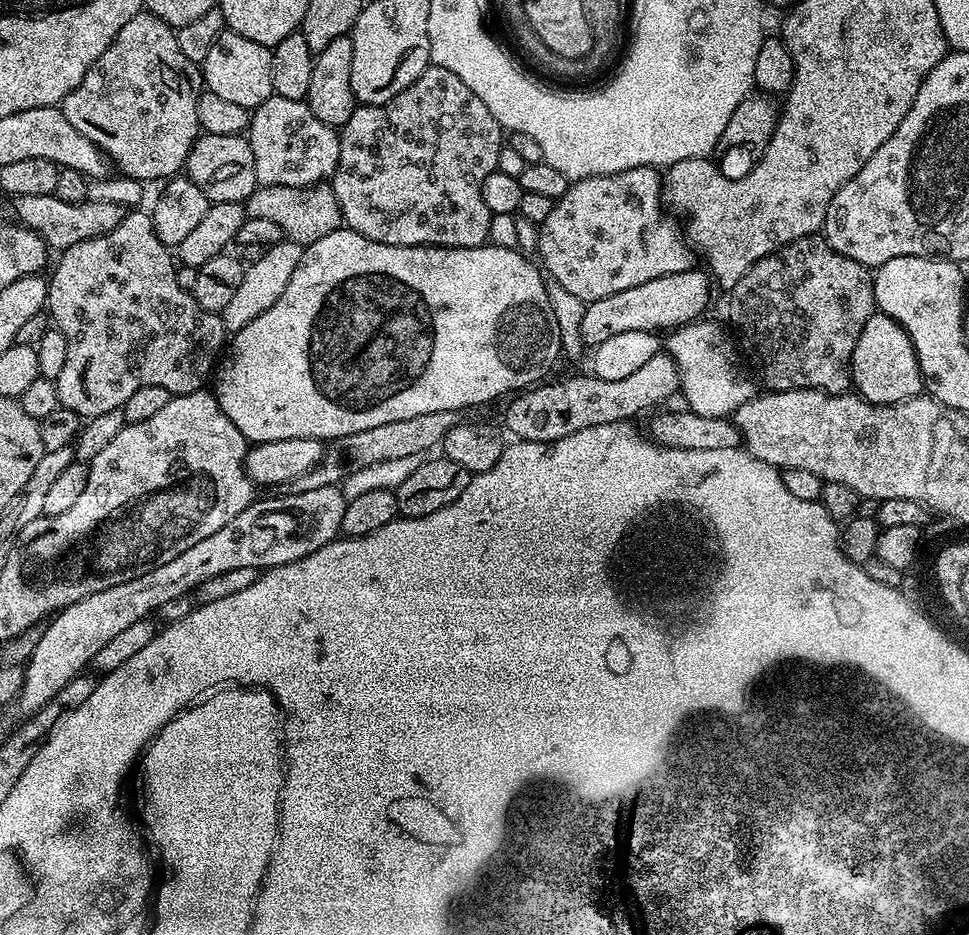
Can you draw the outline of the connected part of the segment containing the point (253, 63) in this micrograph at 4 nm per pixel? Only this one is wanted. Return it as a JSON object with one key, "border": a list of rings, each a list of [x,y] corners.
{"border":[[[225,30],[218,42],[210,46],[210,54],[206,54],[202,65],[202,84],[207,91],[218,94],[218,98],[226,98],[226,102],[254,109],[274,95],[272,49],[258,42],[250,42],[250,38],[242,38],[242,34]]]}

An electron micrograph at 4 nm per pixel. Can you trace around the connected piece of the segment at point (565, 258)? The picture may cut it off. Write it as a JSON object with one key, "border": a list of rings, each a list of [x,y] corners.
{"border":[[[634,166],[630,170],[593,174],[585,180],[569,183],[566,192],[554,200],[546,222],[539,225],[540,237],[536,240],[540,247],[539,263],[554,283],[562,286],[562,290],[570,290],[574,298],[585,302],[622,294],[622,290],[642,286],[642,282],[650,282],[650,278],[684,272],[693,267],[693,249],[681,225],[679,228],[675,224],[677,221],[671,215],[664,216],[663,211],[662,176],[655,168]]]}

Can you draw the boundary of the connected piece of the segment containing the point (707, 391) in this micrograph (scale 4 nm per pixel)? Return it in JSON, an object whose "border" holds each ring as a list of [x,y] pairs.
{"border":[[[708,319],[681,324],[679,328],[669,331],[666,352],[680,371],[679,391],[682,396],[684,392],[684,400],[688,403],[685,405],[706,418],[728,418],[738,410],[738,406],[750,402],[757,395],[758,384],[756,388],[747,370],[740,365],[740,356],[728,337],[729,329]]]}

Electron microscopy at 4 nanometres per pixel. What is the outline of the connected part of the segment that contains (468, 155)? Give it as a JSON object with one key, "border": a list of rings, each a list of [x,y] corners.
{"border":[[[429,66],[390,102],[357,106],[338,135],[338,166],[330,183],[338,198],[340,219],[352,231],[374,242],[407,248],[477,248],[489,243],[493,215],[482,198],[482,182],[497,171],[502,129],[482,98],[458,74]]]}

